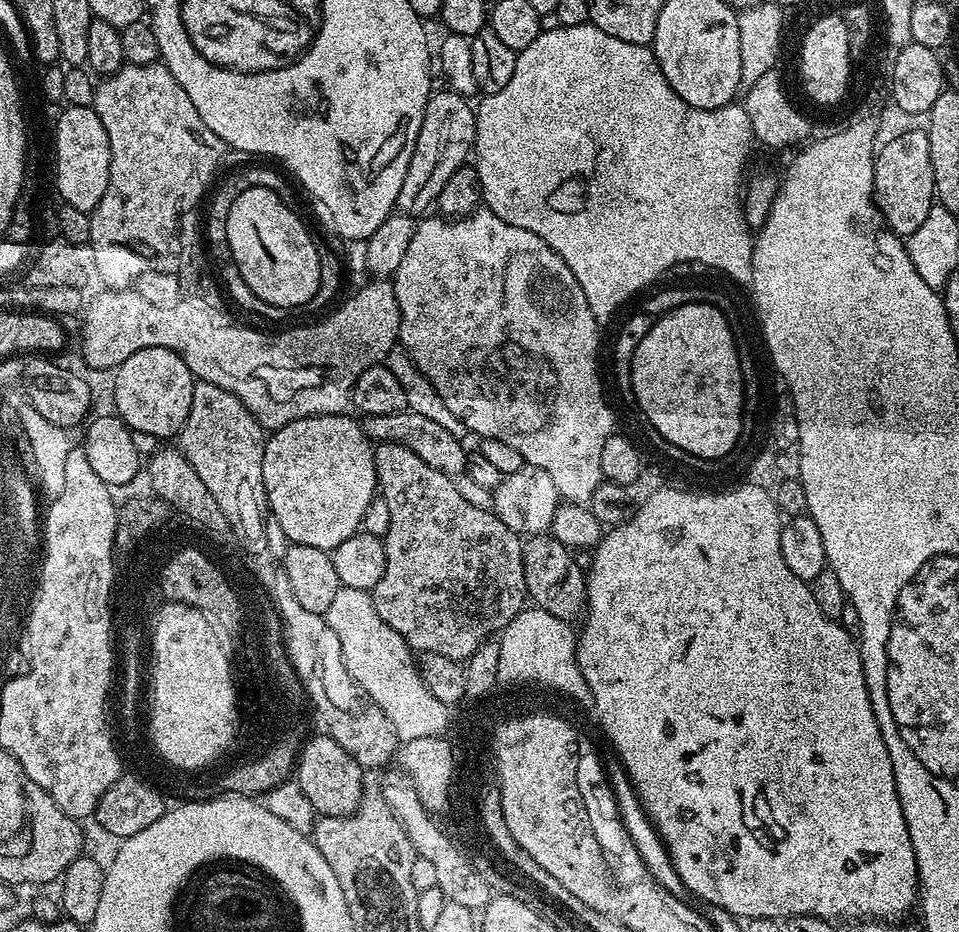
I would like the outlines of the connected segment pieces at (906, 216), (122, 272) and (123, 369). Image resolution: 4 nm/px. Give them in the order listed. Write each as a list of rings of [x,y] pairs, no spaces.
[[[903,130],[893,141],[885,139],[879,145],[875,158],[872,187],[874,203],[884,216],[890,231],[896,236],[907,238],[925,221],[936,195],[934,166],[930,166],[930,142],[927,131]]]
[[[162,62],[125,63],[113,76],[103,77],[96,86],[94,107],[98,118],[102,118],[102,126],[106,126],[106,138],[110,138],[110,182],[106,194],[102,194],[102,202],[90,213],[94,272],[105,289],[128,290],[142,274],[177,267],[180,219],[200,199],[205,199],[208,183],[226,153],[226,145],[202,122],[198,110],[194,110],[194,102],[190,102],[190,94],[182,90],[178,78]]]
[[[165,348],[138,350],[130,354],[130,358],[126,358],[126,362],[122,362],[119,368],[115,369],[114,376],[114,412],[129,428],[152,434],[157,438],[175,437],[179,433],[190,414],[194,377],[177,352]]]

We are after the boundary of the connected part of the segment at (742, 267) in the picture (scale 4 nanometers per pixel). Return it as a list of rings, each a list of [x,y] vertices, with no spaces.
[[[591,22],[582,26],[560,26],[556,30],[540,31],[538,38],[534,38],[534,42],[530,42],[530,46],[526,46],[526,50],[516,53],[514,78],[510,78],[510,82],[506,82],[506,86],[502,86],[502,90],[498,90],[498,94],[484,96],[481,101],[481,104],[477,103],[475,105],[476,142],[474,145],[474,167],[480,179],[480,195],[483,203],[494,214],[498,214],[498,218],[502,218],[502,222],[510,222],[510,226],[522,226],[522,230],[530,230],[530,234],[538,234],[538,238],[542,238],[564,259],[566,266],[570,266],[570,270],[574,270],[574,278],[578,278],[578,286],[582,286],[582,294],[586,294],[586,302],[590,302],[590,310],[596,315],[597,320],[617,315],[623,309],[620,307],[635,292],[640,292],[647,284],[654,283],[663,272],[670,271],[675,264],[705,264],[708,268],[717,268],[718,271],[725,272],[730,279],[737,280],[740,284],[747,285],[751,281],[754,232],[753,229],[748,227],[746,218],[743,216],[742,182],[740,184],[740,179],[744,176],[744,167],[748,164],[748,155],[752,152],[752,146],[754,147],[757,141],[754,127],[750,124],[750,117],[743,103],[733,102],[721,108],[695,108],[690,106],[672,89],[670,82],[666,82],[666,74],[662,74],[662,66],[658,66],[656,56],[652,53],[649,45],[622,42],[622,38],[614,38],[614,34],[606,34],[606,30],[602,30],[597,24]]]

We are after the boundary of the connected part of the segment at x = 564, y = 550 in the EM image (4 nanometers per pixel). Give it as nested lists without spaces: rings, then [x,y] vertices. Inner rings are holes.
[[[548,532],[535,533],[524,540],[523,573],[526,574],[526,586],[529,599],[537,607],[550,613],[551,616],[569,622],[574,622],[579,615],[580,617],[583,615],[587,607],[588,599],[587,575],[585,569],[578,566],[573,556],[575,555],[571,552],[571,549],[558,542],[558,540]]]

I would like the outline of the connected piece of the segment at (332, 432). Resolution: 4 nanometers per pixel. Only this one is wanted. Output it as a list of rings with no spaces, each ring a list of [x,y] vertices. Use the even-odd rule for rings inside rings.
[[[333,414],[330,416],[307,416],[298,418],[286,426],[275,429],[265,439],[264,453],[262,454],[262,482],[264,483],[264,499],[266,501],[267,511],[276,519],[276,524],[280,527],[282,535],[292,544],[301,544],[302,546],[314,546],[321,548],[326,553],[331,553],[346,538],[350,538],[356,532],[361,531],[364,516],[368,513],[368,508],[372,504],[372,499],[378,495],[378,483],[376,481],[376,462],[373,441],[369,440],[368,435],[364,433],[364,425],[359,419],[351,420],[348,414]]]

